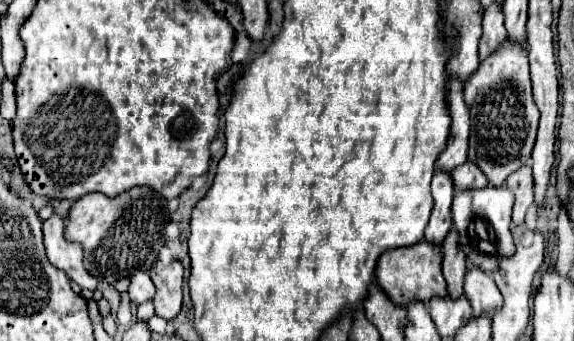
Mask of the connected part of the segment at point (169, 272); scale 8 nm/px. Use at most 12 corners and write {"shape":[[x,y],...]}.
{"shape":[[155,262],[155,314],[173,320],[183,304],[183,264]]}

